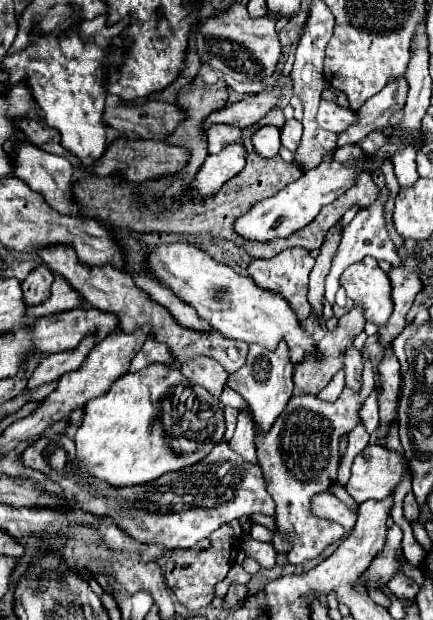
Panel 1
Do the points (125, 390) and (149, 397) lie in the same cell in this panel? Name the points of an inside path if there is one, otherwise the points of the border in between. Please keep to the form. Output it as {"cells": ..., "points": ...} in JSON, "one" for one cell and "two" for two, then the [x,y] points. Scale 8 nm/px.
{"cells":"one","points":[[135,390]]}

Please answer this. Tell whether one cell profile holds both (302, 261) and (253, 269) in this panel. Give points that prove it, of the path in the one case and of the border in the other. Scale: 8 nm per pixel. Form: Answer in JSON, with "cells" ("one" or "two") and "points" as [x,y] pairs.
{"cells":"one","points":[[296,271],[274,266]]}

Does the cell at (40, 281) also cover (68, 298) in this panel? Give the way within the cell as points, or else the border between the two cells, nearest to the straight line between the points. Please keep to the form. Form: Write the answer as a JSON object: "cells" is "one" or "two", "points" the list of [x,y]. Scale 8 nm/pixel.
{"cells":"two","points":[[32,310],[34,306],[45,304],[51,296],[51,287],[55,280],[54,274]]}

